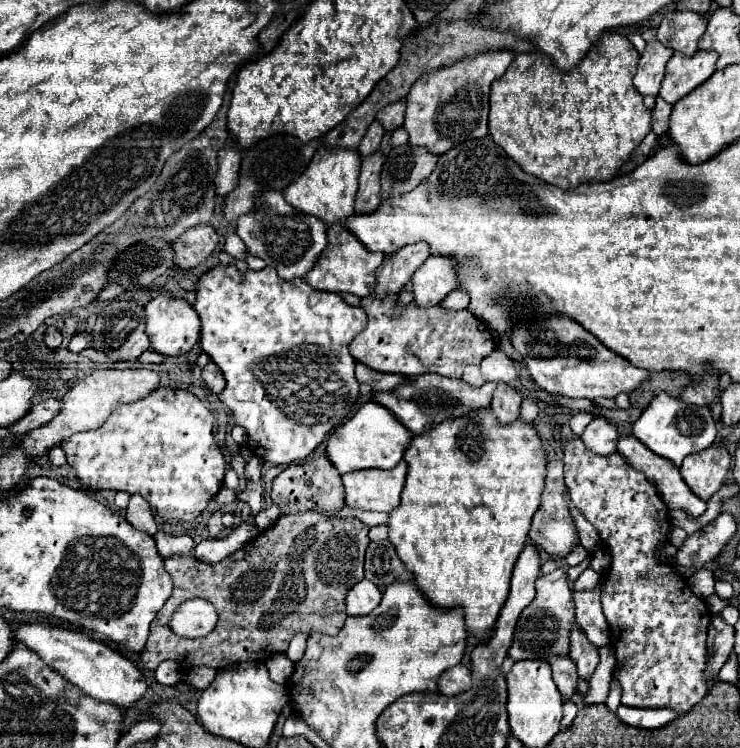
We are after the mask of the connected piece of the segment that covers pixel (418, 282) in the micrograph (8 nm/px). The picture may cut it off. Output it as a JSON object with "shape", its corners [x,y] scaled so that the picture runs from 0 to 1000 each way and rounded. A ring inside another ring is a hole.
{"shape":[[[580,342],[566,361],[561,361],[555,380],[558,404],[564,412],[591,409],[607,390],[618,385],[615,353],[607,345]]]}

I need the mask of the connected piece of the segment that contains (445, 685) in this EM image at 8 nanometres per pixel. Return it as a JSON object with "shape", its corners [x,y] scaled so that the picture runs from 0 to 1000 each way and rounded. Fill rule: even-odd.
{"shape":[[[626,888],[612,890],[593,906],[593,925],[601,930],[618,930],[636,920],[636,896]]]}

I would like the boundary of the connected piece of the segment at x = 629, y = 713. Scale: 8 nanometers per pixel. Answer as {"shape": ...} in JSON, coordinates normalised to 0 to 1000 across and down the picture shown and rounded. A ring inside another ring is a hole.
{"shape":[[[836,944],[834,957],[839,965],[861,973],[893,973],[912,963],[912,952],[907,949],[853,949],[853,944]]]}

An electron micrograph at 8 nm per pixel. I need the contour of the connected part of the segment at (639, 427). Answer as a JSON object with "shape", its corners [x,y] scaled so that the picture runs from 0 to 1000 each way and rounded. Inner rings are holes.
{"shape":[[[891,527],[880,535],[880,540],[869,548],[864,561],[855,567],[855,580],[880,604],[904,612],[909,620],[920,623],[928,607],[947,604],[964,594],[969,572],[961,559],[961,548],[955,543],[936,543],[918,532],[907,532],[904,527]]]}

